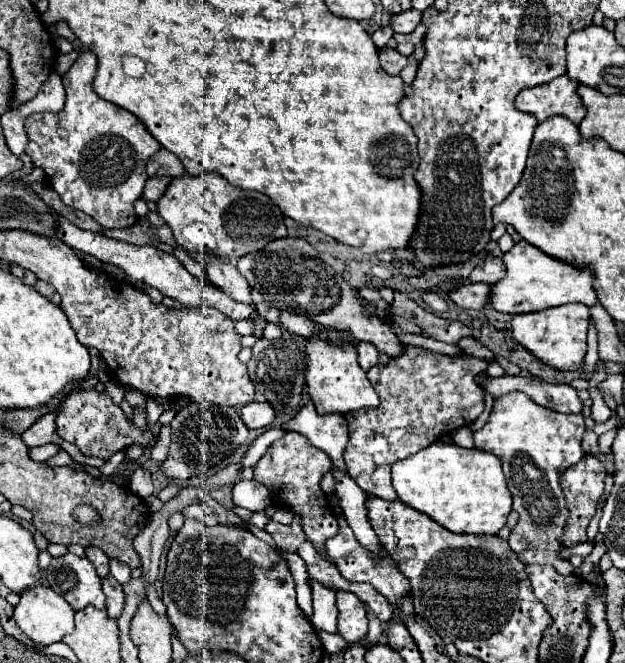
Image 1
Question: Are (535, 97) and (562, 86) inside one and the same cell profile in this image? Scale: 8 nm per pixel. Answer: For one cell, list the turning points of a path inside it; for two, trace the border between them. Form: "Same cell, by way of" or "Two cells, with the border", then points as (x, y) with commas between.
Same cell, by way of (534, 100), (546, 101), (559, 101)

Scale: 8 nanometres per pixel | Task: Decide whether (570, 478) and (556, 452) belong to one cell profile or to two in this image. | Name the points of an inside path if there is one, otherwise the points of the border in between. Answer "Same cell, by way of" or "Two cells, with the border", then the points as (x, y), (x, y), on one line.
Two cells, with the border (564, 533), (569, 512), (564, 493), (560, 488), (560, 474), (566, 468), (572, 467), (572, 464), (580, 460), (585, 453)

